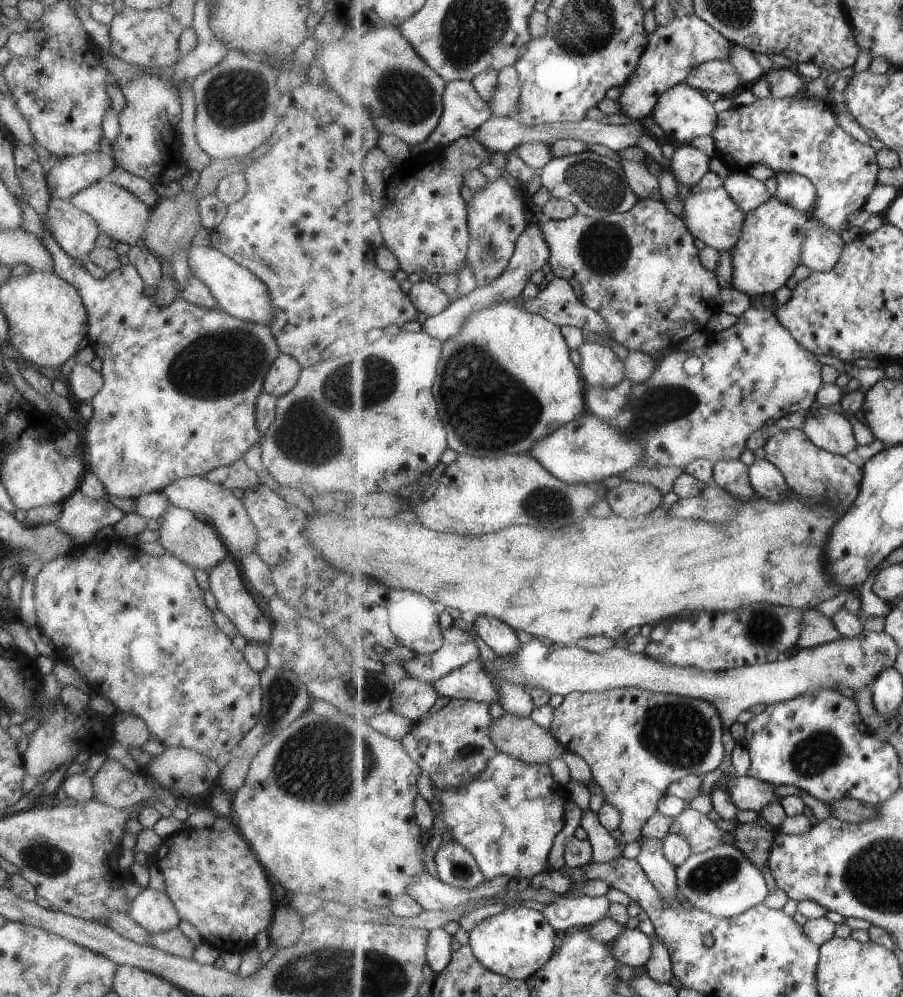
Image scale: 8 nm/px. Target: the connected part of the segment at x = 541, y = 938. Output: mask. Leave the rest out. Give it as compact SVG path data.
M528 906L510 907L497 915L488 917L470 932L470 944L477 957L494 972L504 976L529 981L536 974L543 974L544 966L555 955L557 927L546 913Z

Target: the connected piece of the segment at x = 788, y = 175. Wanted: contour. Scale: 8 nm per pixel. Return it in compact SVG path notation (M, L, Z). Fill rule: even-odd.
M782 171L777 174L778 191L776 194L795 209L813 214L819 202L819 192L815 182L797 172Z

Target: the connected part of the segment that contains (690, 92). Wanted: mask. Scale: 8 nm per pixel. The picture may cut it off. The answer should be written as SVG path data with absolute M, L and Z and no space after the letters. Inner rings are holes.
M684 81L663 94L652 116L670 138L682 144L690 144L694 138L700 138L700 136L713 136L718 128L721 113L718 113L714 103L710 102L706 96L705 91L694 88L688 81Z

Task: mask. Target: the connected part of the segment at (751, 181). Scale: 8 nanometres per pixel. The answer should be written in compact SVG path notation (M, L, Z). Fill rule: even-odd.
M733 170L725 182L725 187L747 213L760 208L776 196L770 192L766 182L751 175L748 171Z

